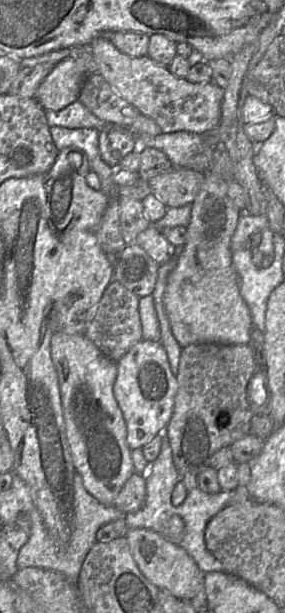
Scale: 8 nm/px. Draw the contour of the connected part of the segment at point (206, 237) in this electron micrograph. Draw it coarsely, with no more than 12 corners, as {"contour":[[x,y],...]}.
{"contour":[[205,174],[163,305],[181,348],[249,344],[231,239],[242,212]]}

